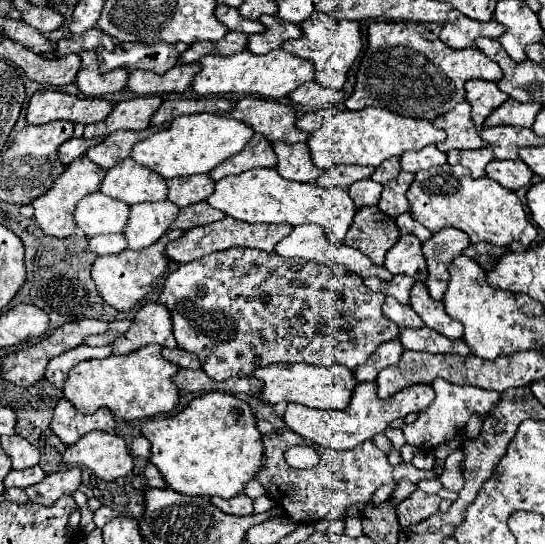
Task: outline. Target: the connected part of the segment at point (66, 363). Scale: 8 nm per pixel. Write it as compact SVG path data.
M78 346L74 350L62 352L60 356L52 358L48 368L46 368L46 380L50 380L54 386L62 388L64 380L70 372L72 366L76 366L82 360L92 360L92 358L108 358L112 356L112 346L102 346L102 348L92 348L92 346Z

